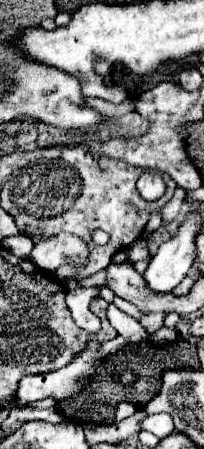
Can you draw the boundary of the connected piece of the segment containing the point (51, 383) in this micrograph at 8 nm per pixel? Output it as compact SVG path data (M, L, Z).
M89 342L83 354L77 354L73 362L69 362L67 366L47 374L25 376L19 382L17 404L25 406L29 402L37 402L45 398L53 398L57 402L77 398L91 382L89 368L97 362L99 352L101 352L101 342Z

